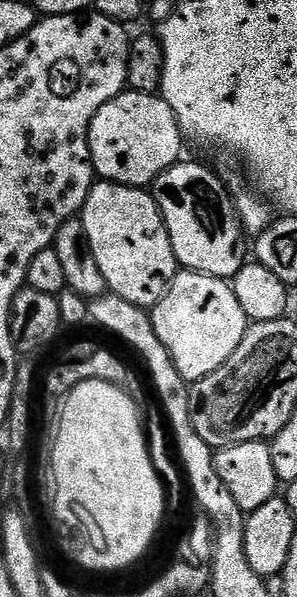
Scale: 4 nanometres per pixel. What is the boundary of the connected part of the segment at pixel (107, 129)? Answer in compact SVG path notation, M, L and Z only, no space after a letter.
M129 90L115 95L110 102L103 104L89 125L89 155L93 161L93 173L98 179L118 182L120 186L152 187L154 180L167 168L171 168L182 157L181 142L183 135L181 125L166 104L164 97L157 94L141 94Z

